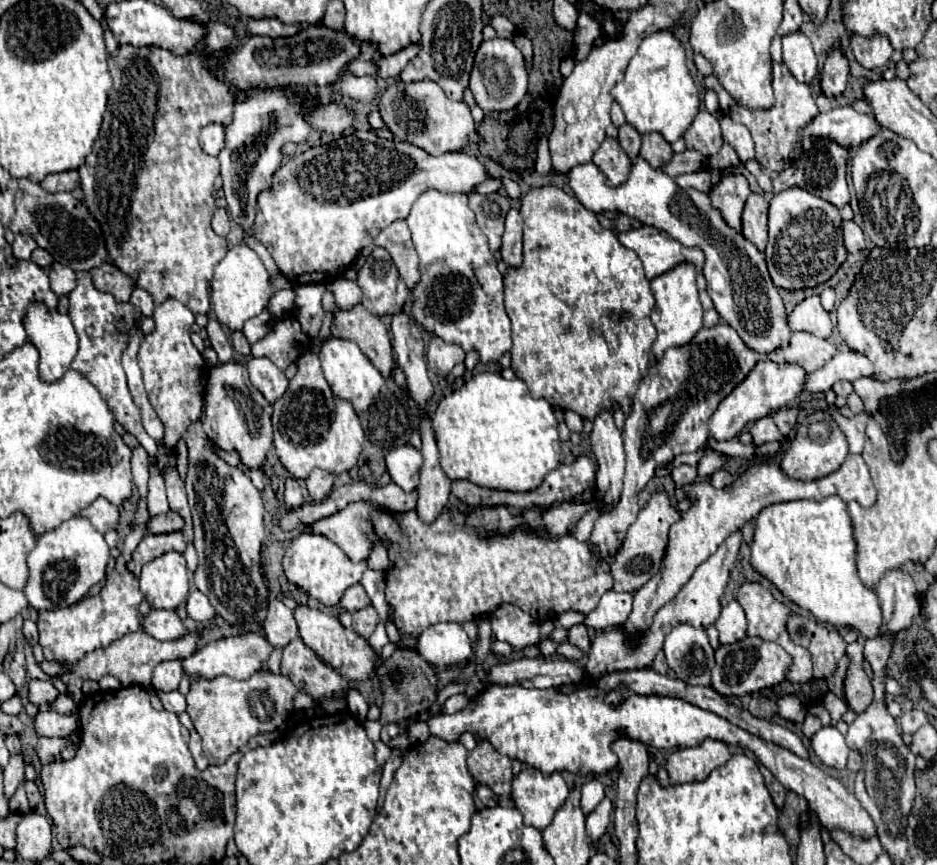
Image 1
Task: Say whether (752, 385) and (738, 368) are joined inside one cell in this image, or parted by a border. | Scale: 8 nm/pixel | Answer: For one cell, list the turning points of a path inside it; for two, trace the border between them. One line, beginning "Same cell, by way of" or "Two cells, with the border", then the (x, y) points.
Two cells, with the border (710, 439), (708, 431), (709, 418), (719, 407), (719, 404), (749, 376), (758, 363), (771, 361), (777, 364), (798, 364), (807, 373)

